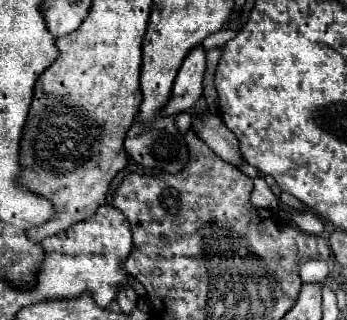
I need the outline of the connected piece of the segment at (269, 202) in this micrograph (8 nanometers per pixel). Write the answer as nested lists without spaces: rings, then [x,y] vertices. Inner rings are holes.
[[[257,176],[253,179],[253,191],[250,195],[252,205],[277,212],[279,210],[279,200],[271,191],[265,179]]]

